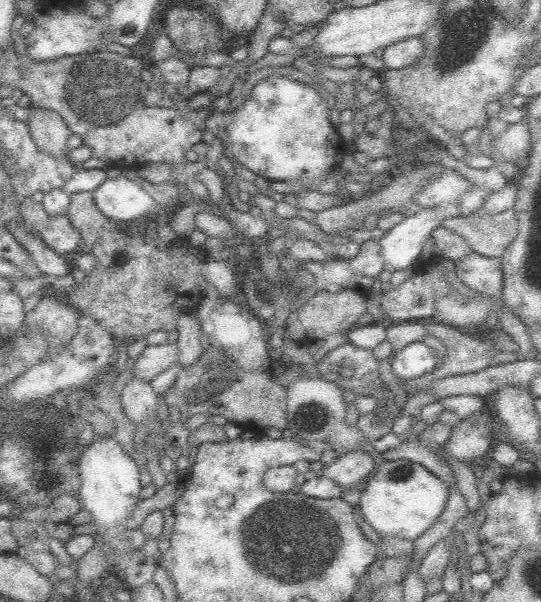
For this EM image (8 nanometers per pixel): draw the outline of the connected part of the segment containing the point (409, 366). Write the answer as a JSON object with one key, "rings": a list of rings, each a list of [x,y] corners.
{"rings":[[[412,342],[391,356],[393,376],[401,380],[418,378],[432,372],[440,363],[432,353],[433,349],[423,342]]]}

